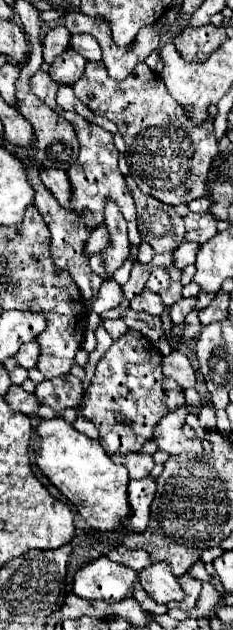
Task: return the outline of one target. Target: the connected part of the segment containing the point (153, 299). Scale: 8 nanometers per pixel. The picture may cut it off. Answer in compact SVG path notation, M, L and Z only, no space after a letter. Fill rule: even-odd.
M142 290L140 296L130 300L130 308L136 312L148 312L152 316L162 316L166 306L162 304L162 298L150 290Z

